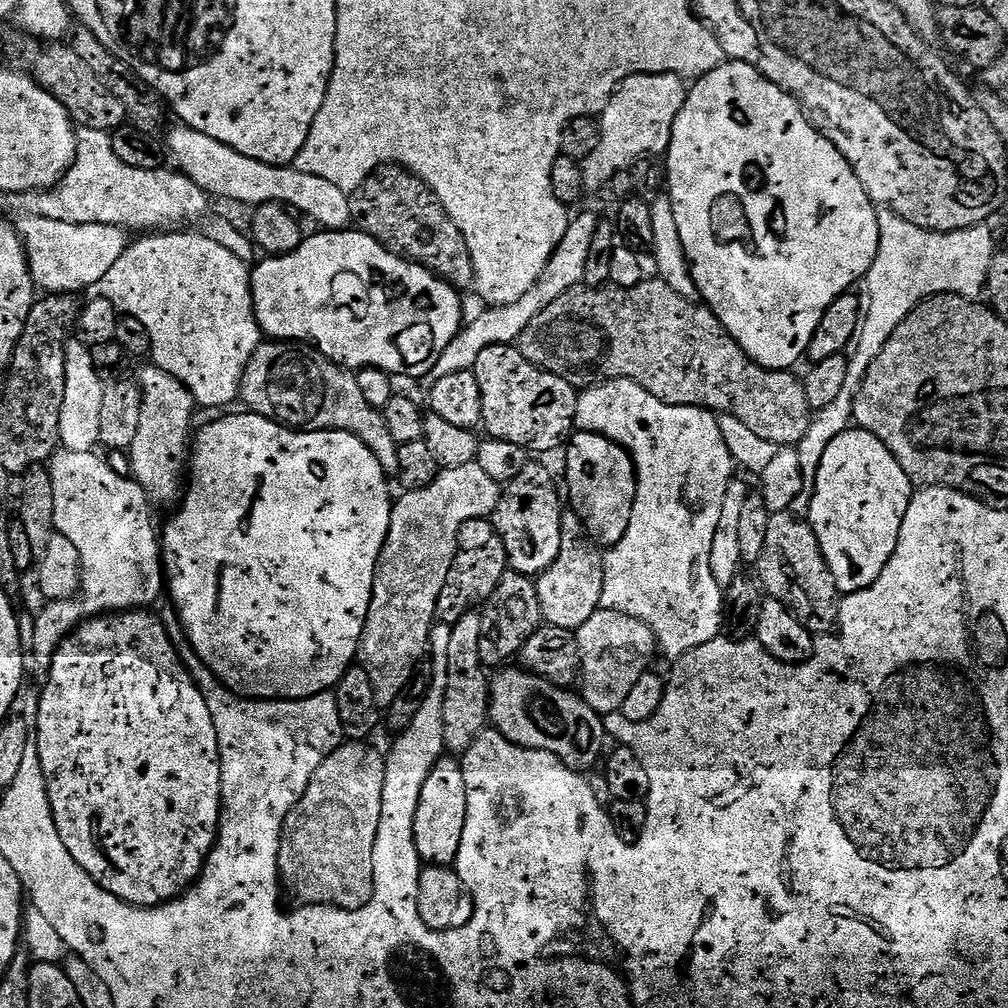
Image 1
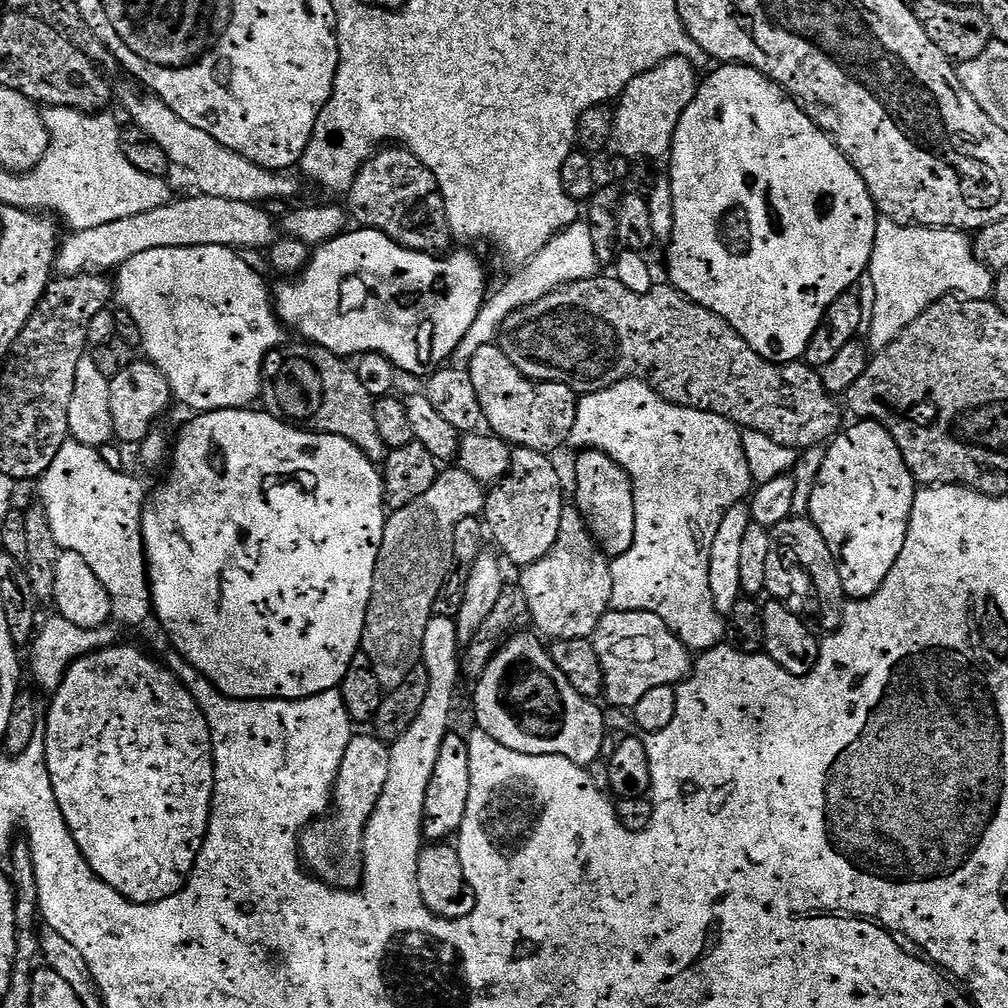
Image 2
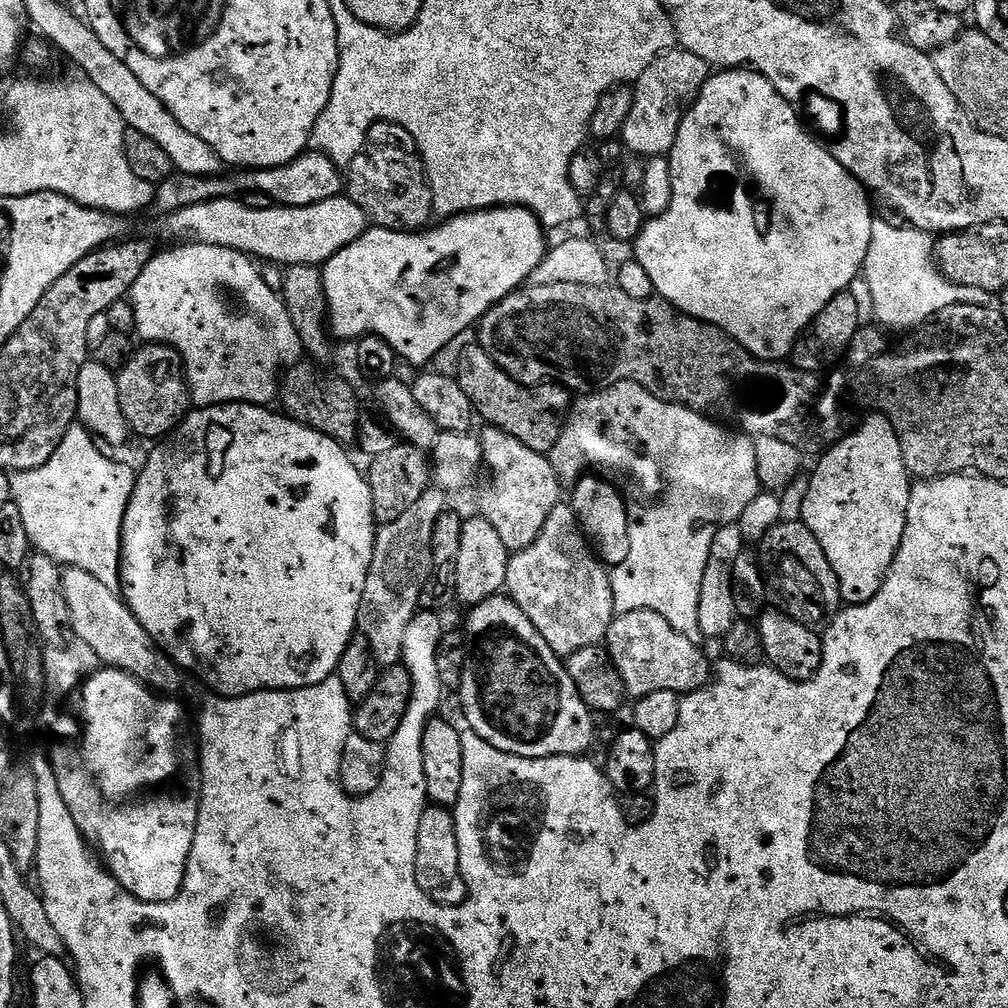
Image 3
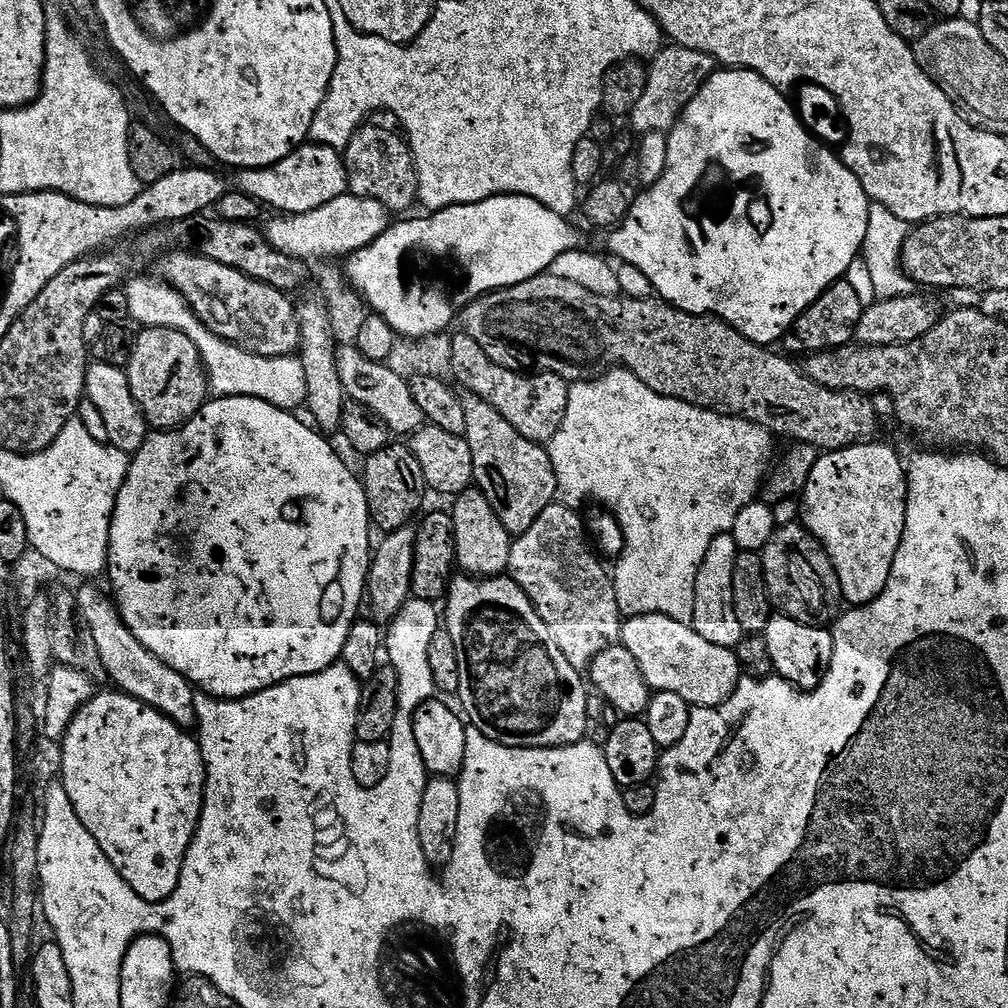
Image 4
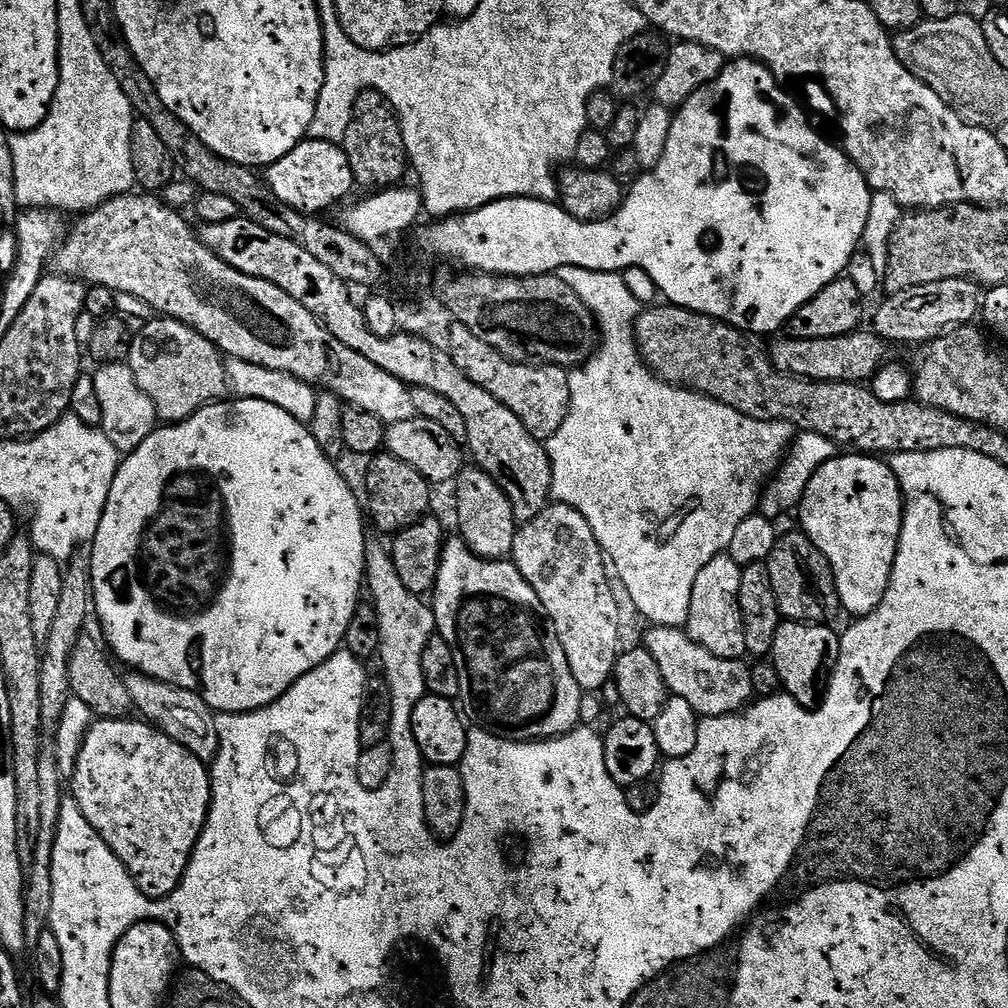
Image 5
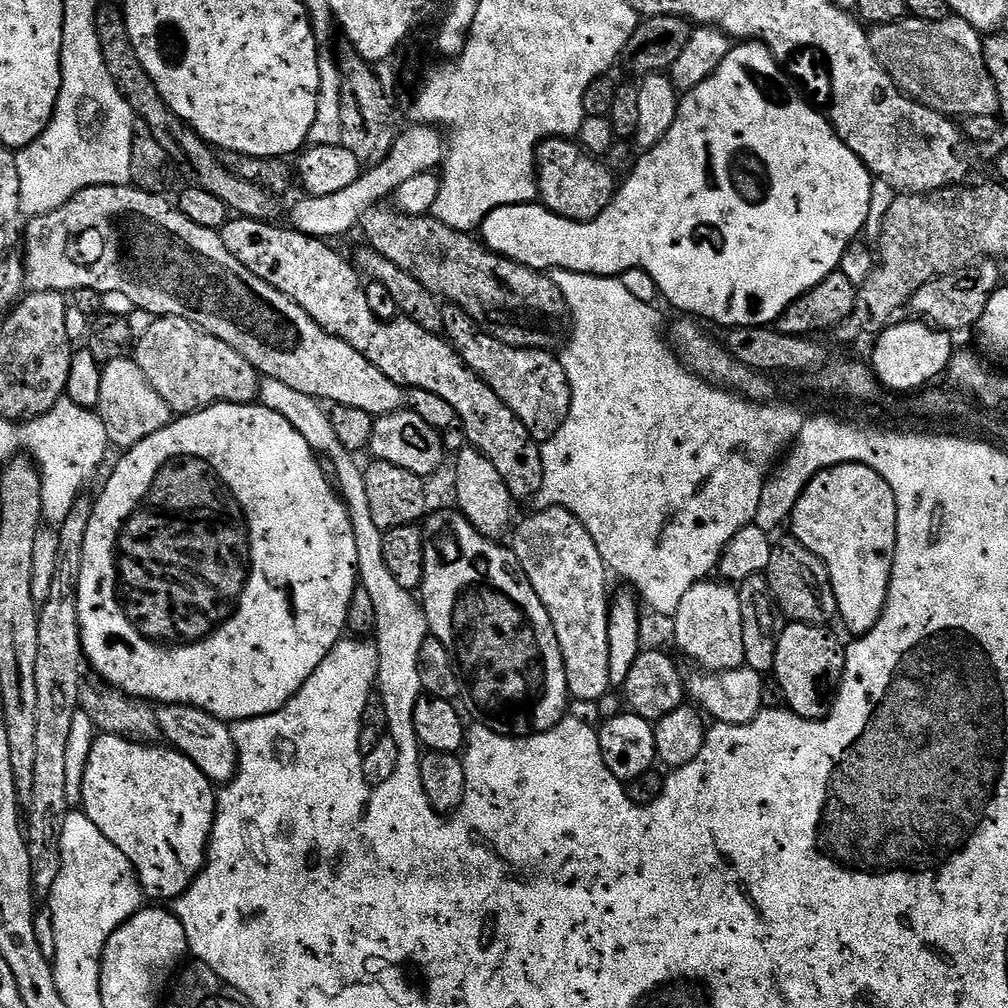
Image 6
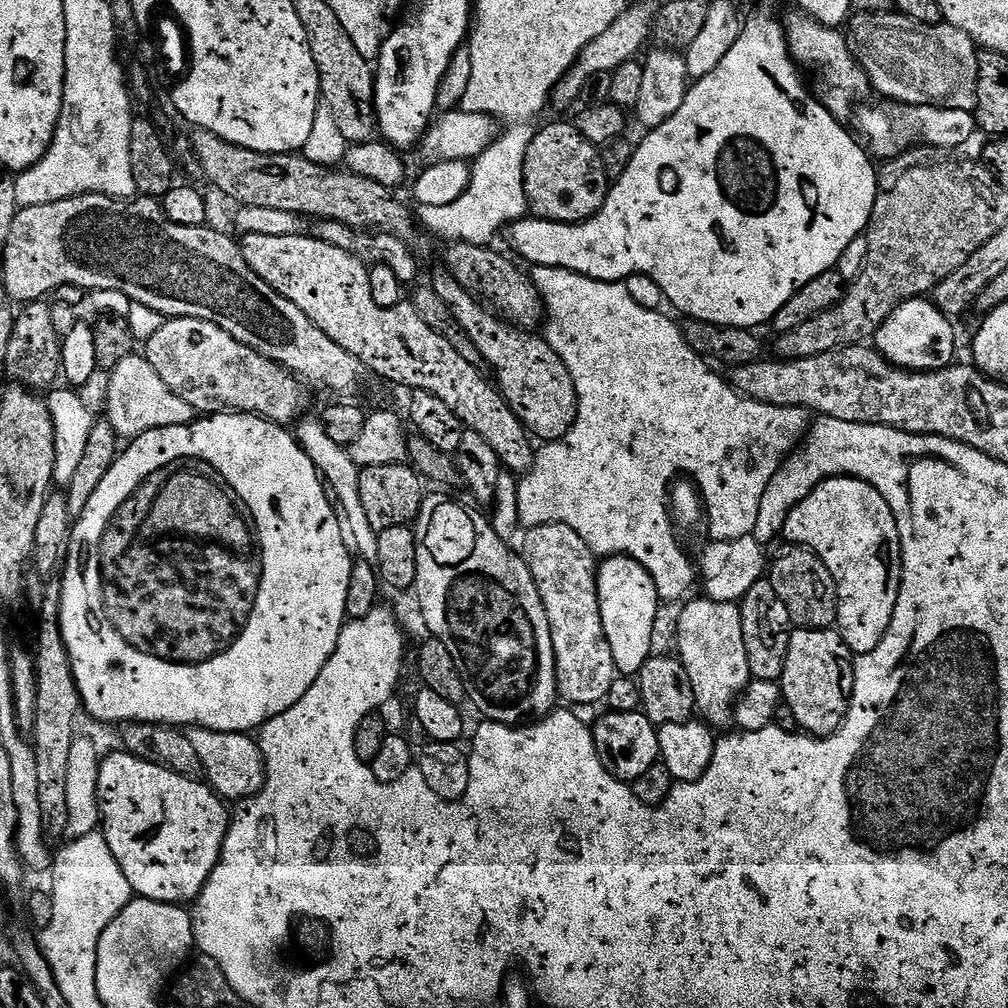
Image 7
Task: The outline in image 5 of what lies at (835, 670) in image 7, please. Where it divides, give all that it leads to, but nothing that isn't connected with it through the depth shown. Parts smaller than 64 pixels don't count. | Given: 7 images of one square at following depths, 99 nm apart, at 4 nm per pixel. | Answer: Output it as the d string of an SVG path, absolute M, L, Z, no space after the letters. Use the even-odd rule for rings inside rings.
M781 623L774 634L774 646L770 661L780 675L780 687L803 708L819 705L836 669L836 659L840 656L840 636L832 626L822 624Z

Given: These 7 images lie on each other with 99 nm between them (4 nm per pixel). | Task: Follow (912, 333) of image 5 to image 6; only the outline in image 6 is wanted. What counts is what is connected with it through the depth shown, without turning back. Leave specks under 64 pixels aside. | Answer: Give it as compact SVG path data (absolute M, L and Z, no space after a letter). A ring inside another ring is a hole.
M995 259L982 260L972 264L959 274L943 276L934 282L926 282L922 290L918 290L909 298L906 308L915 319L935 329L943 329L949 334L957 334L963 328L975 329L982 318L982 310L986 310L986 302L1001 287L1000 268Z

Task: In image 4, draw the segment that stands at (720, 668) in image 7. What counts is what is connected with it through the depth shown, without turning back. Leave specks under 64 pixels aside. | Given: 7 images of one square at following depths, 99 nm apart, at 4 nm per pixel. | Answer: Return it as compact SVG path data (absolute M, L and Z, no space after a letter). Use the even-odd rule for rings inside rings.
M731 534L714 538L710 542L710 550L706 550L706 558L696 575L694 586L694 618L692 629L706 642L714 642L714 646L726 646L733 650L739 649L739 644L746 640L746 633L738 623L738 614L734 614L734 562L737 546Z

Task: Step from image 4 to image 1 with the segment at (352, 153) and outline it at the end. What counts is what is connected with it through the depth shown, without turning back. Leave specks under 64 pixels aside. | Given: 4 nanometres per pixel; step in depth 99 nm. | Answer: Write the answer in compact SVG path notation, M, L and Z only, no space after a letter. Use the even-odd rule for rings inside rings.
M385 166L380 171L368 176L366 182L362 182L362 186L358 186L358 190L351 193L350 199L352 201L352 218L359 231L372 236L379 244L385 244L391 252L395 252L401 258L411 260L414 264L423 263L422 254L429 256L432 260L430 266L433 271L442 274L446 270L454 272L452 280L455 285L468 289L473 287L474 266L462 230L458 230L456 222L448 217L438 197L414 173L399 166Z

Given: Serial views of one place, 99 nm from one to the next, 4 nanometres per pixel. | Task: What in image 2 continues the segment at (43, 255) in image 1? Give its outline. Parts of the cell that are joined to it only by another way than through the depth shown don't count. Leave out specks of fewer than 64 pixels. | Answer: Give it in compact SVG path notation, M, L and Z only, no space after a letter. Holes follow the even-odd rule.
M195 195L188 196L185 200L173 199L158 206L158 210L146 210L146 214L130 214L130 218L118 218L118 222L106 222L106 226L94 226L94 230L68 234L65 240L63 237L59 245L56 268L65 276L76 276L80 272L108 274L113 270L119 270L137 254L146 254L146 250L190 246L264 250L277 239L278 233L272 229L274 219L264 212L259 203L230 202L230 198Z

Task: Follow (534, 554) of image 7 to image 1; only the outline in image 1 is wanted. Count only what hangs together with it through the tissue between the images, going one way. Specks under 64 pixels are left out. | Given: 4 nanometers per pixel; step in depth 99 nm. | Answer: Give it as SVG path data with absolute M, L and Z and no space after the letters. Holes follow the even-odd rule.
M573 510L561 511L562 546L558 558L545 572L535 577L538 598L541 602L543 623L553 628L576 632L595 612L600 611L602 586L604 585L605 553L589 536L583 520Z

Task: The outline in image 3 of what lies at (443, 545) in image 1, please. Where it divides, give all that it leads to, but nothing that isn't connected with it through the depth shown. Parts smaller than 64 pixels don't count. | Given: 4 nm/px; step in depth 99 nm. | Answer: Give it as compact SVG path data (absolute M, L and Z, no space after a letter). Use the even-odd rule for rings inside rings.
M429 487L422 498L402 514L402 518L379 525L356 626L359 635L370 642L370 650L374 650L374 658L381 669L393 668L403 661L406 630L410 630L410 622L417 619L421 611L429 587L428 579L432 576L432 568L437 567L434 551L436 527L449 507L447 499L449 497L439 487Z

